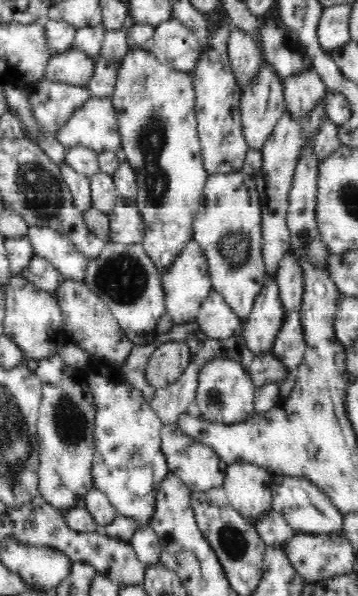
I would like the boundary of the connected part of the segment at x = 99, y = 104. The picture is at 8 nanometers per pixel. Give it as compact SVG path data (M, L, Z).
M91 95L56 132L66 149L86 146L100 153L115 151L122 144L112 99Z

